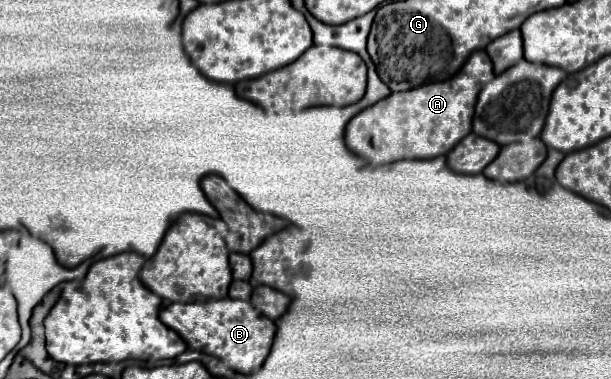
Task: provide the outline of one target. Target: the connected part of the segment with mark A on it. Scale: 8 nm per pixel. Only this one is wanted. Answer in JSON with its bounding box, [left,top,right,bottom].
[344,50,494,166]

